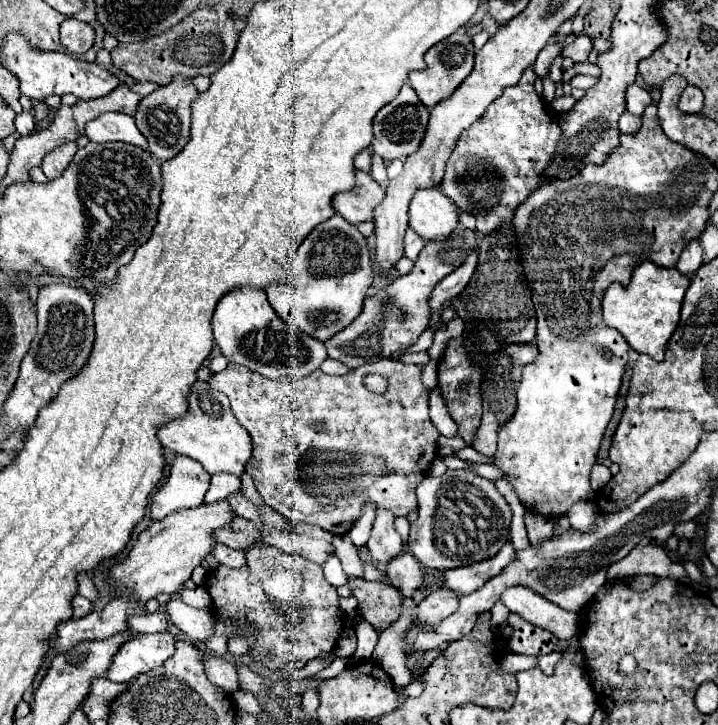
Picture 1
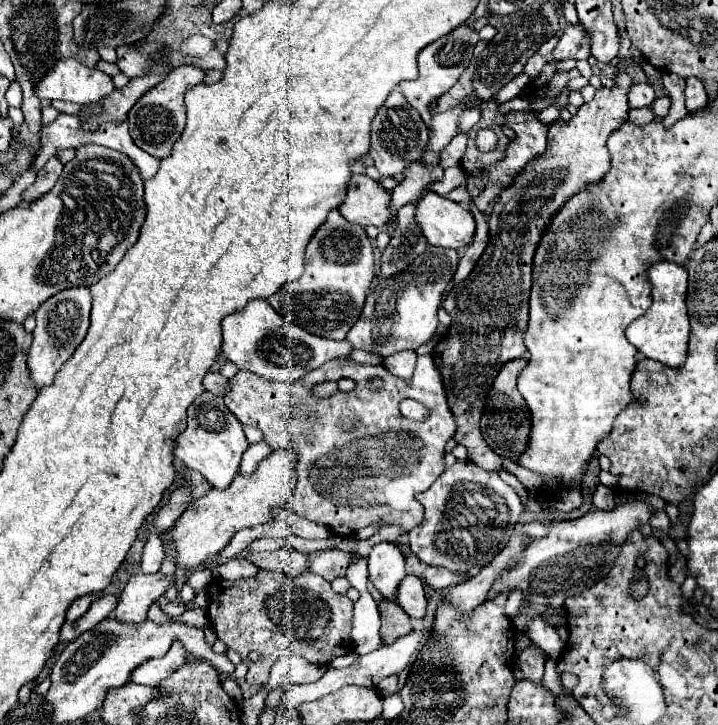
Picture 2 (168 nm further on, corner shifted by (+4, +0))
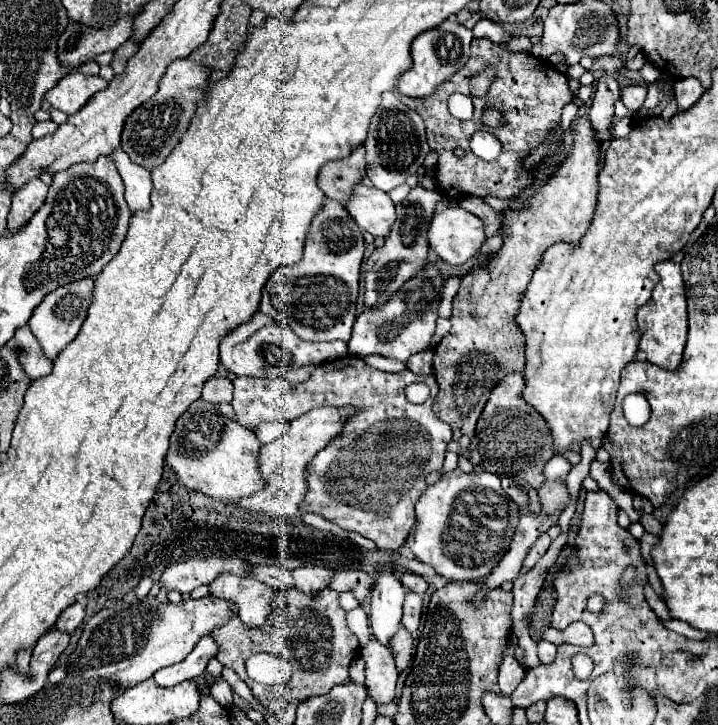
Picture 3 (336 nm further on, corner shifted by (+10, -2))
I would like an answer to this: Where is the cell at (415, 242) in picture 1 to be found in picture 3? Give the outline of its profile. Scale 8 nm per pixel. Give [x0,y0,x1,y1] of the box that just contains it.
[364,186,442,306]

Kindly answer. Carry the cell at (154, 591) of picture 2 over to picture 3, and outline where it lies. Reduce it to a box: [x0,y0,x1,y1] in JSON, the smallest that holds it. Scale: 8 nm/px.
[156,558,248,592]

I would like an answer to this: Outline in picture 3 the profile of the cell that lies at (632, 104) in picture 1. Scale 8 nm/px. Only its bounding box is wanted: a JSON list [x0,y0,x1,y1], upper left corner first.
[622,84,646,112]

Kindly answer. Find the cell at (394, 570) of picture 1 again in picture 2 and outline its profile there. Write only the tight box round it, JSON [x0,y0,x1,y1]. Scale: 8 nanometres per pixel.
[398,576,426,618]

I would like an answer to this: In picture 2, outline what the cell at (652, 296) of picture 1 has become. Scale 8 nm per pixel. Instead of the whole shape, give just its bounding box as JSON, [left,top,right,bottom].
[626,262,690,368]

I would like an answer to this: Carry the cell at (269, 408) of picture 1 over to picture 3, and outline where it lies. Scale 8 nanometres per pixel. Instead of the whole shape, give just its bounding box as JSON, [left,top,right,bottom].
[232,358,452,550]

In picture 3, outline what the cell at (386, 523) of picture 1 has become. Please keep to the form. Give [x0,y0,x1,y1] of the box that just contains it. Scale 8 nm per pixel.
[370,566,406,644]

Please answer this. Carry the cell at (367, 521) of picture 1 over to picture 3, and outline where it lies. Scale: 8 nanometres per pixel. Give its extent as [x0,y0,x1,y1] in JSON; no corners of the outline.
[360,636,398,704]

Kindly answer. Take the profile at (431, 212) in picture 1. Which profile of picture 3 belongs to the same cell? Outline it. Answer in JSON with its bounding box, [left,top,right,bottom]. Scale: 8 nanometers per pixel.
[430,206,482,264]

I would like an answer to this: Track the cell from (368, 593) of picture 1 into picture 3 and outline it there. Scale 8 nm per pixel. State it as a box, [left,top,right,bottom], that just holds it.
[388,626,412,672]

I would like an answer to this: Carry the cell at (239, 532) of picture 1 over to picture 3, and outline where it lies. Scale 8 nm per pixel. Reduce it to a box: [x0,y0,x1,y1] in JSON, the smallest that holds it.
[294,566,330,592]

